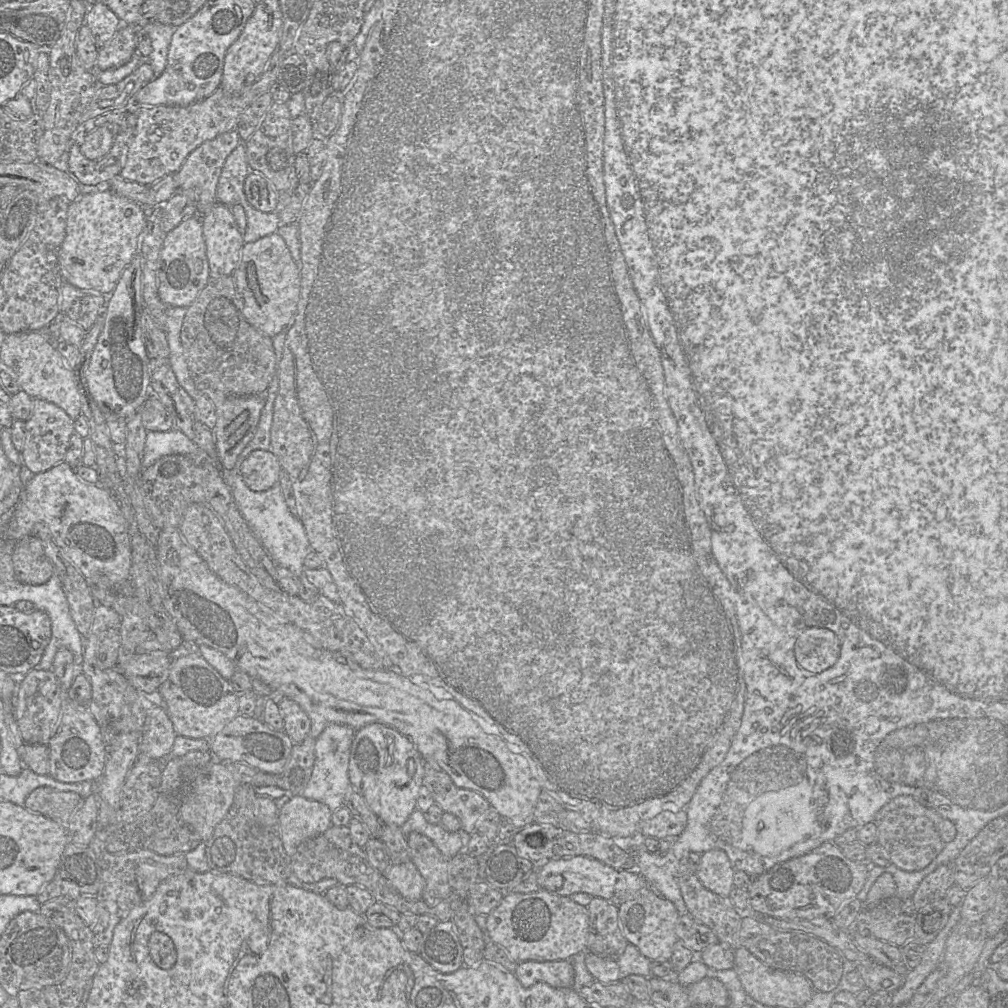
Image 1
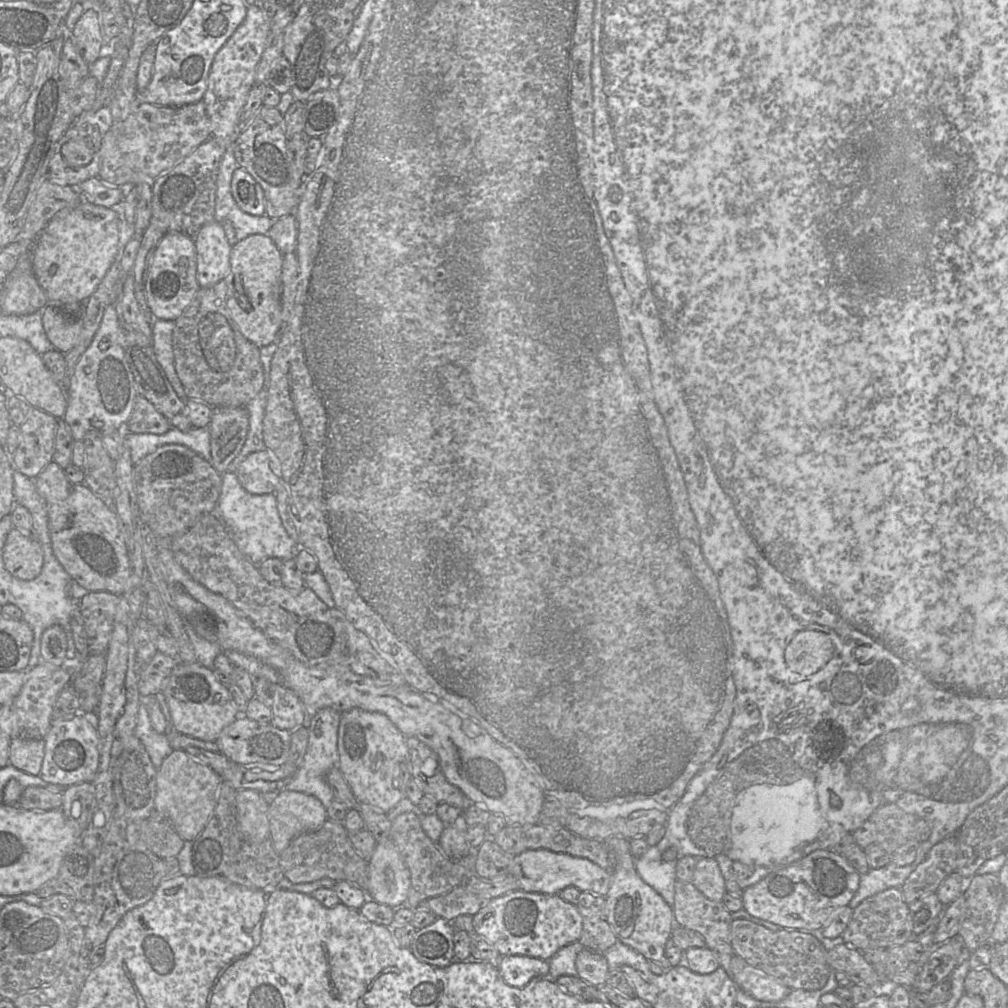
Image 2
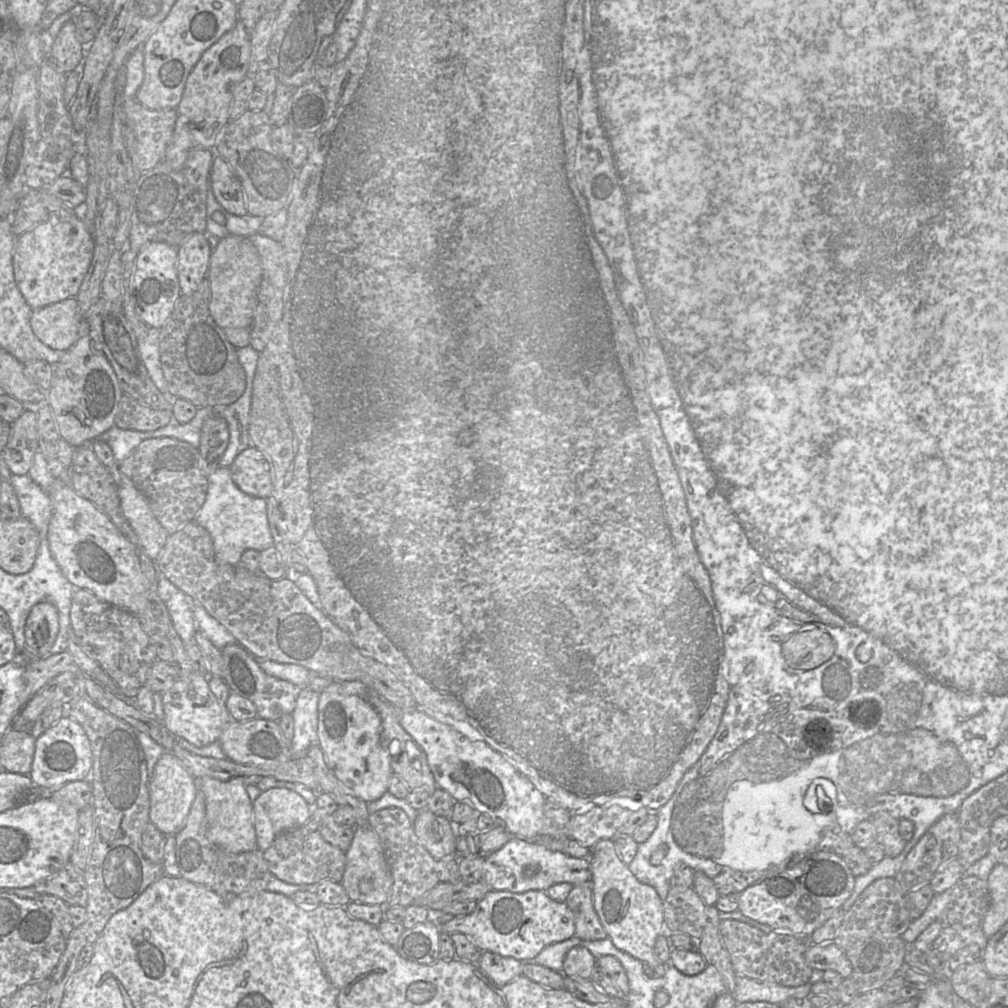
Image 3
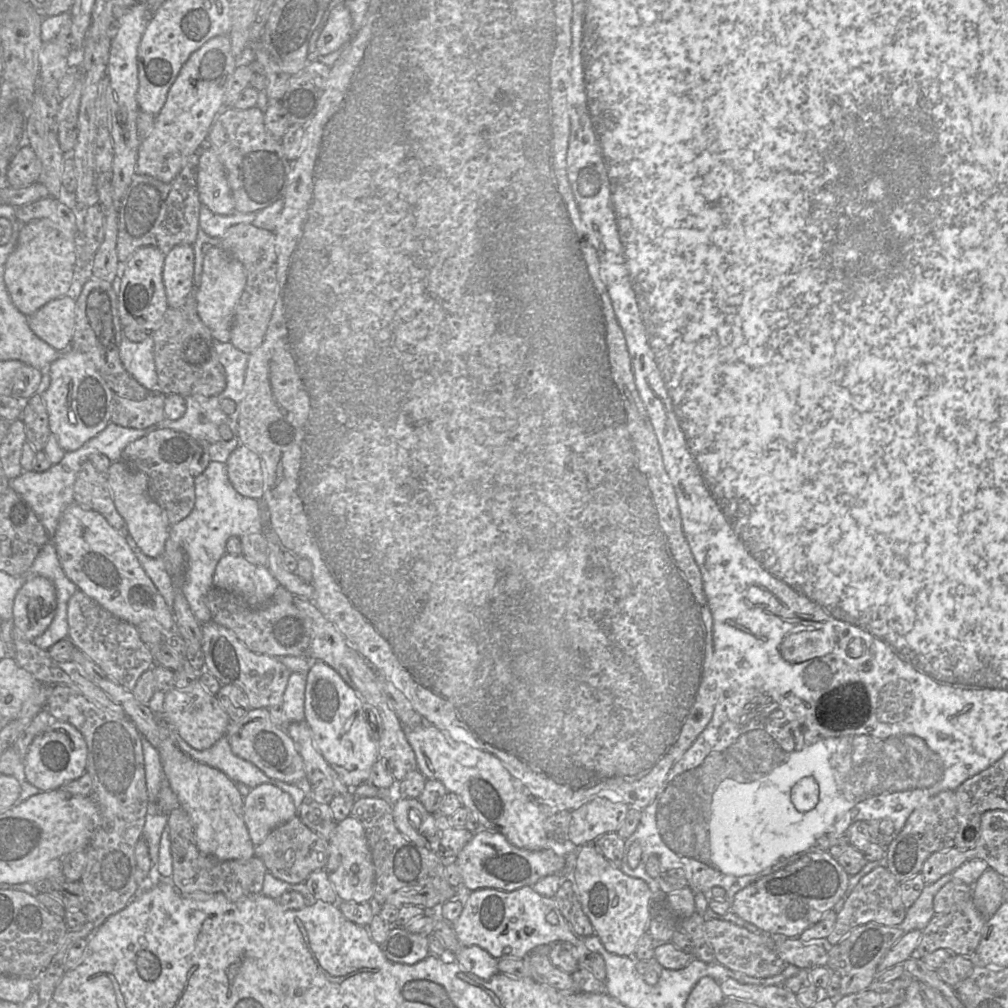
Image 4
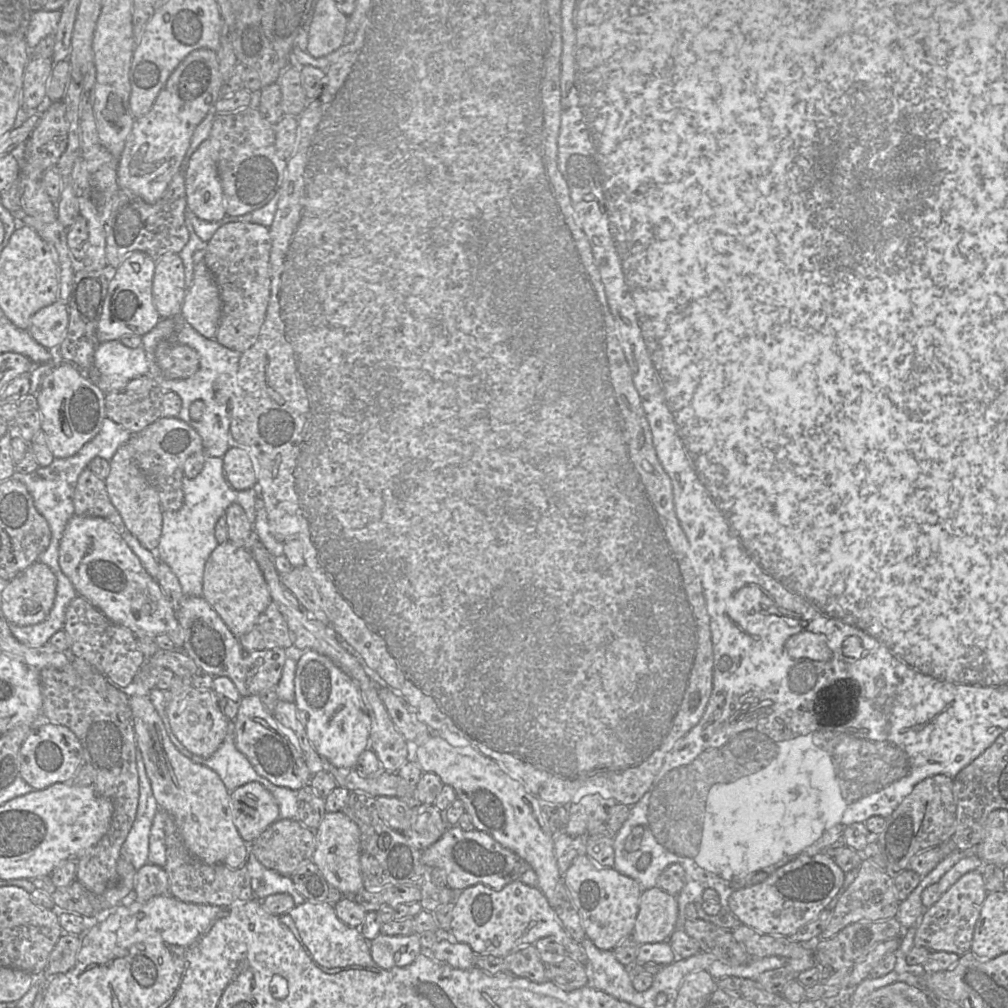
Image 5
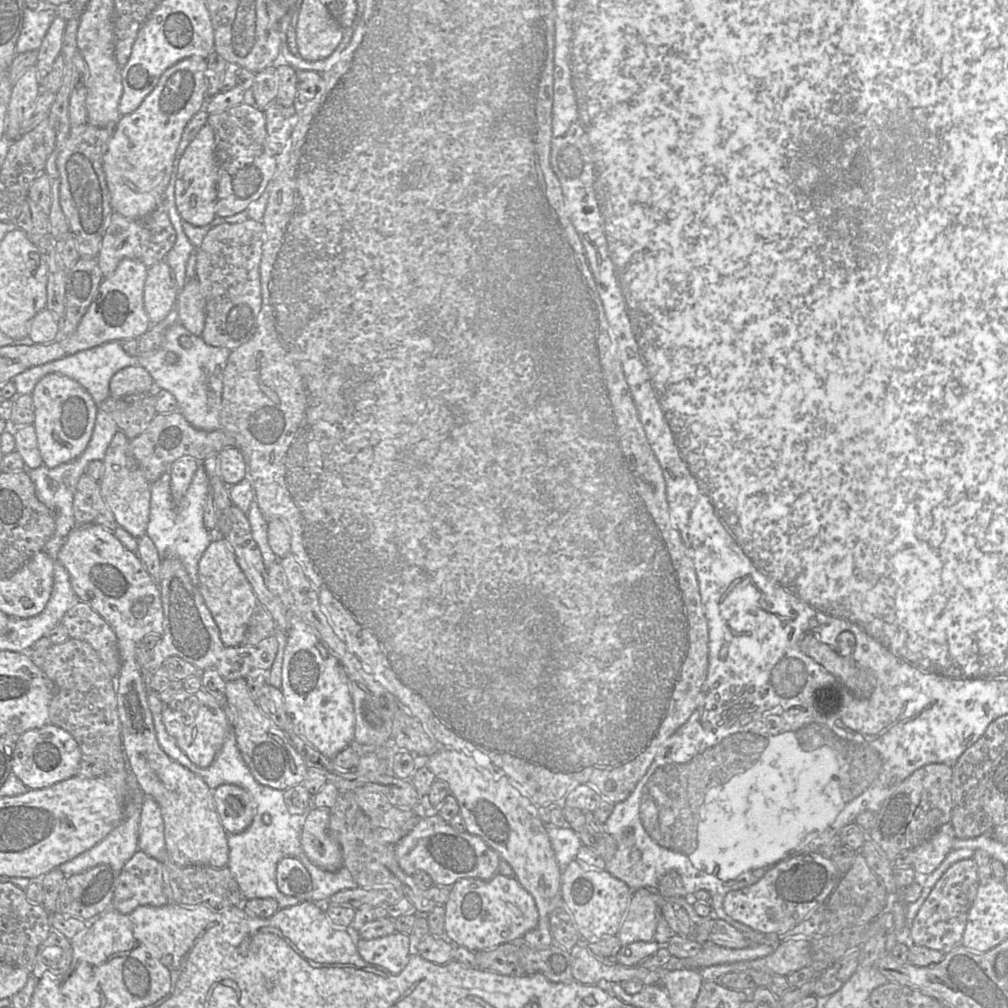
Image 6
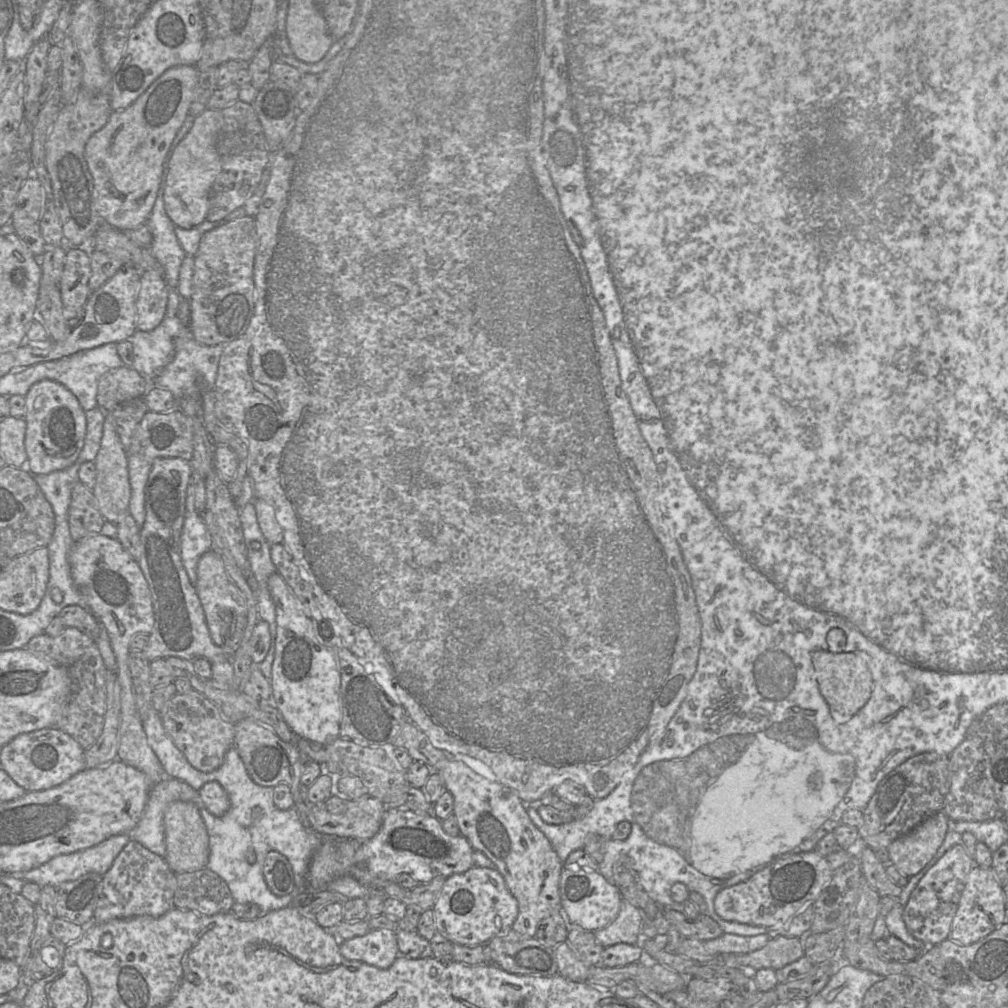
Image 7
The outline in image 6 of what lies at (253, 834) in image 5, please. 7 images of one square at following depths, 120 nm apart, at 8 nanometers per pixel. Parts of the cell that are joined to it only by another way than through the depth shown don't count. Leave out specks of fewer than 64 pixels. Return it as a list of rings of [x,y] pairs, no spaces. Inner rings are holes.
[[[224,784],[214,789],[214,803],[227,834],[239,834],[252,823],[256,803],[249,792],[237,785]]]

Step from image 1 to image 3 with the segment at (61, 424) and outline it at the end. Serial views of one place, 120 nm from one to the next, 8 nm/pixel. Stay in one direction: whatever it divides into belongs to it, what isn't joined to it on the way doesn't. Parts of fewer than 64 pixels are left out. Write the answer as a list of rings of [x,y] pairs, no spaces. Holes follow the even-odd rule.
[[[25,409],[11,424],[11,434],[3,458],[13,475],[27,475],[38,449],[37,413]]]

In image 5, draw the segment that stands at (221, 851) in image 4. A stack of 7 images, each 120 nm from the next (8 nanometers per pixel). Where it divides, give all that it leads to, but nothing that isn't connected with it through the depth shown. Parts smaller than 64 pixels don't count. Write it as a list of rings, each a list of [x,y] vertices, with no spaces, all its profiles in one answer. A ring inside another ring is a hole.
[[[133,695],[128,700],[132,713],[132,724],[138,749],[150,780],[153,795],[160,809],[164,809],[174,819],[188,851],[207,864],[221,864],[231,869],[245,866],[251,845],[239,834],[232,819],[230,792],[219,775],[212,769],[193,762],[184,756],[171,742],[164,724],[150,701],[149,695]]]

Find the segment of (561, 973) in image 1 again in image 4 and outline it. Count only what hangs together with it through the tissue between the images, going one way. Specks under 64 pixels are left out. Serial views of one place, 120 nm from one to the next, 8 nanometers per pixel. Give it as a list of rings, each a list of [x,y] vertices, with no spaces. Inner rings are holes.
[[[462,946],[457,952],[448,955],[480,979],[489,979],[500,973],[498,960],[479,946]]]

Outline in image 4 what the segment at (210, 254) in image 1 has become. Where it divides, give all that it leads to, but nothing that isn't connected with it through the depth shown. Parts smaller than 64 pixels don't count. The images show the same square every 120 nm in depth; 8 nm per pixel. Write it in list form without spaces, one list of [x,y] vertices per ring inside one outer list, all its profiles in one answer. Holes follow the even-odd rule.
[[[179,245],[164,260],[162,279],[168,308],[181,306],[193,286],[195,253],[192,245]]]

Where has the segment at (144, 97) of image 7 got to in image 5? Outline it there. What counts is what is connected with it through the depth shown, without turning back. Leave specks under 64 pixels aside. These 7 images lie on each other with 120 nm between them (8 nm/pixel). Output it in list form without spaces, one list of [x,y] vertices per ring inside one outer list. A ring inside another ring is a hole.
[[[207,48],[197,49],[182,60],[159,92],[151,110],[134,121],[118,160],[117,183],[120,190],[134,194],[148,204],[154,204],[162,197],[180,169],[196,127],[220,98],[220,89],[223,84],[216,51]]]

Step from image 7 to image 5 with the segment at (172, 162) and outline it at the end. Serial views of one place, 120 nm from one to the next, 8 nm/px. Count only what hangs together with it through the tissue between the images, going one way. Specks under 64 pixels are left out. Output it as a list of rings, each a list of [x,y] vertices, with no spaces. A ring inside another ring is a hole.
[[[203,141],[189,159],[185,171],[187,207],[198,218],[218,221],[226,216],[218,174],[218,142]]]

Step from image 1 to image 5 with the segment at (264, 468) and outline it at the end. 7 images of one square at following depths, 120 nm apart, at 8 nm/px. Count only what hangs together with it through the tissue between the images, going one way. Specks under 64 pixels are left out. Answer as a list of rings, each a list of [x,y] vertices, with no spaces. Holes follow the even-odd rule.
[[[231,446],[222,457],[223,472],[229,485],[238,491],[257,486],[256,466],[243,449]]]

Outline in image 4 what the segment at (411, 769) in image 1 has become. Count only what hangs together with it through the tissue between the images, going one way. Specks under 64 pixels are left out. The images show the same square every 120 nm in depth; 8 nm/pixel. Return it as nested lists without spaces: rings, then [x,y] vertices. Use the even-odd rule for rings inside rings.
[[[312,661],[306,674],[305,721],[311,729],[317,749],[347,787],[355,789],[368,782],[372,766],[379,759],[375,713],[333,668],[320,661]]]

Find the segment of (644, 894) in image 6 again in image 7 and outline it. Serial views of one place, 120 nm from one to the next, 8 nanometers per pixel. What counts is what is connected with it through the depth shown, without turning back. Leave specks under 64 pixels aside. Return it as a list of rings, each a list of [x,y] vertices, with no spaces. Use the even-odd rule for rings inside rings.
[[[622,899],[620,911],[615,920],[593,933],[603,947],[618,943],[640,945],[642,922],[643,912],[629,901]]]

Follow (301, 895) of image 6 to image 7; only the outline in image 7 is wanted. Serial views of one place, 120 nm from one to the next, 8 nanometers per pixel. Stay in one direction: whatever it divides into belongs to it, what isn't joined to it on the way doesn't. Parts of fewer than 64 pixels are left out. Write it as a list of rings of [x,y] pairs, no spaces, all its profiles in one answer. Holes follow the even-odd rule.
[[[277,851],[267,853],[263,863],[263,876],[270,891],[277,896],[294,895],[297,891],[292,866]]]

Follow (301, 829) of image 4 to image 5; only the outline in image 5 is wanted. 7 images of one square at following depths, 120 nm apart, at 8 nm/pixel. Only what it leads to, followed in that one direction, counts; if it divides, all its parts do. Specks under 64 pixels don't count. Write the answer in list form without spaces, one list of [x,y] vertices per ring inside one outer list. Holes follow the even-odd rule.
[[[295,819],[278,820],[252,843],[251,852],[266,868],[291,877],[299,865],[311,860],[315,832]]]

